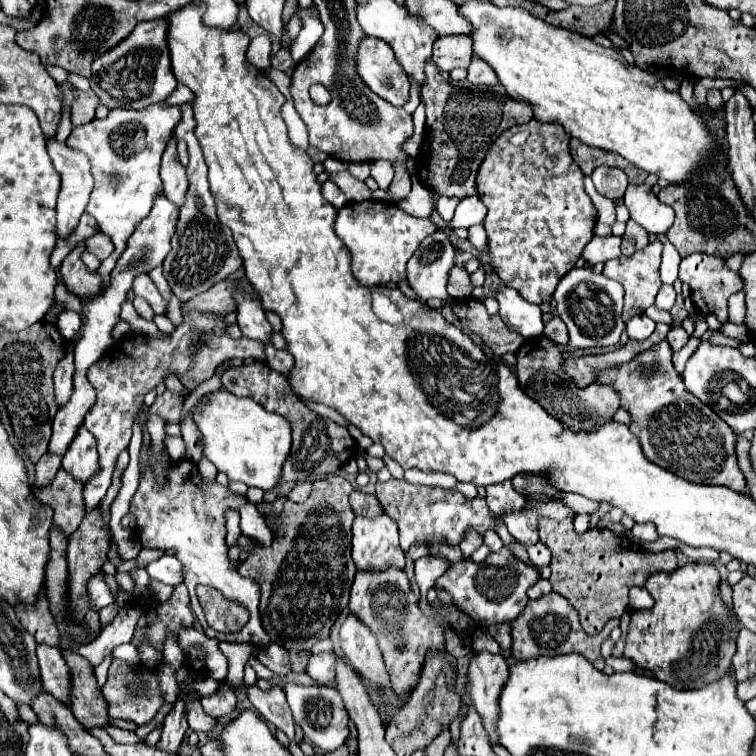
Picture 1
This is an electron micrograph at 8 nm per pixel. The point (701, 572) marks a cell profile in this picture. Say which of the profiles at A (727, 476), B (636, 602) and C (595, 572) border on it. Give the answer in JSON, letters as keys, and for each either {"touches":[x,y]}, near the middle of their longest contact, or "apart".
{"A":"apart","B":{"touches":[651,598]},"C":{"touches":[659,570]}}

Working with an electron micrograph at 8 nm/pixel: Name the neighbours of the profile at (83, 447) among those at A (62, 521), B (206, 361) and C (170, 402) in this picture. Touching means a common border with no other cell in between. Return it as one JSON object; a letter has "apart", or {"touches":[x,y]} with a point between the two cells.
{"A":{"touches":[71,475]},"B":{"touches":[96,449]},"C":"apart"}

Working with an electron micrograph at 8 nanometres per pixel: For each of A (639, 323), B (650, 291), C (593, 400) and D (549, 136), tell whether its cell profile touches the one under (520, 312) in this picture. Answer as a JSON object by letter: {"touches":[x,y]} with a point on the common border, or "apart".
{"A":"apart","B":"apart","C":{"touches":[534,337]},"D":{"touches":[521,295]}}

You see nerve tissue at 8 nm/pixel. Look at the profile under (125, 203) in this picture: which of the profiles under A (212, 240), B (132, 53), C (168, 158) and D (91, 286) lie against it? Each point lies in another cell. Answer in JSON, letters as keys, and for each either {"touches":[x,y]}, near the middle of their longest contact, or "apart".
{"A":{"touches":[179,120]},"B":{"touches":[137,109]},"C":{"touches":[160,164]},"D":{"touches":[99,281]}}

